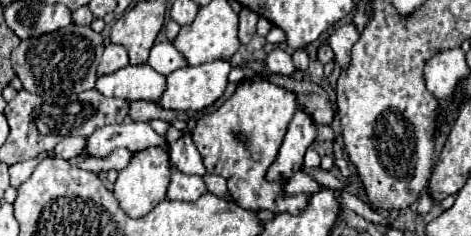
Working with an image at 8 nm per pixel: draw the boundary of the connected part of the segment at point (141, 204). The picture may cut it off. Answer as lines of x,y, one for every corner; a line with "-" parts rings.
147,147
147,151
133,153
129,165
119,171
113,193
115,199
119,201
119,207
129,217
145,217
157,203
165,199
169,179
171,179
171,165
169,165
167,151
163,147

